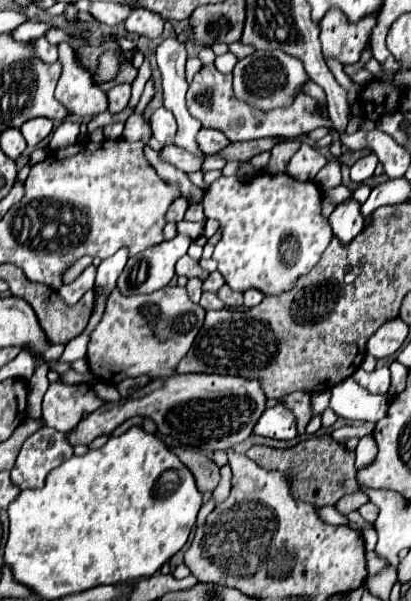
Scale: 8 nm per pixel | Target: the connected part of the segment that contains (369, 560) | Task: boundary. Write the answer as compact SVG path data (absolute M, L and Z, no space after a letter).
M375 550L366 551L365 559L366 568L369 570L369 574L375 574L375 572L377 572L377 570L381 570L383 566L387 566L387 562L383 562L383 560L379 560L379 558L375 556Z

